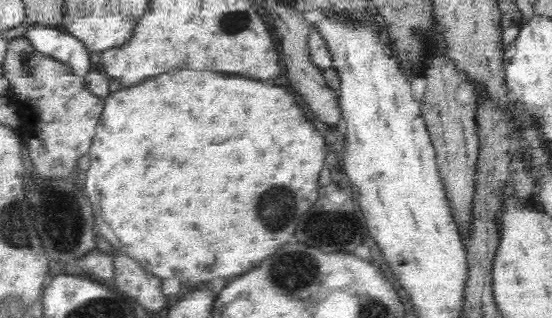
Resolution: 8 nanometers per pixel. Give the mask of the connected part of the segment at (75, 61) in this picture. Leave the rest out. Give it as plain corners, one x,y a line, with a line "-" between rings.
30,23
24,31
25,38
40,54
51,58
69,69
69,72
85,78
92,68
90,51
81,40
65,32
61,27
49,27
44,23

